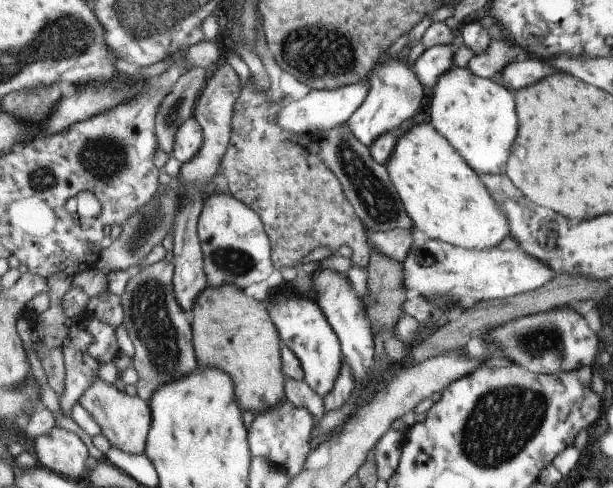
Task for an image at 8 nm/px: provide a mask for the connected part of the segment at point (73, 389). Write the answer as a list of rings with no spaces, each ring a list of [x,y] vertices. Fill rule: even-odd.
[[[89,312],[72,318],[67,340],[62,347],[66,360],[66,389],[59,397],[62,414],[69,416],[75,403],[80,403],[82,394],[96,381],[99,374],[99,361],[90,353],[92,334],[88,330]]]

